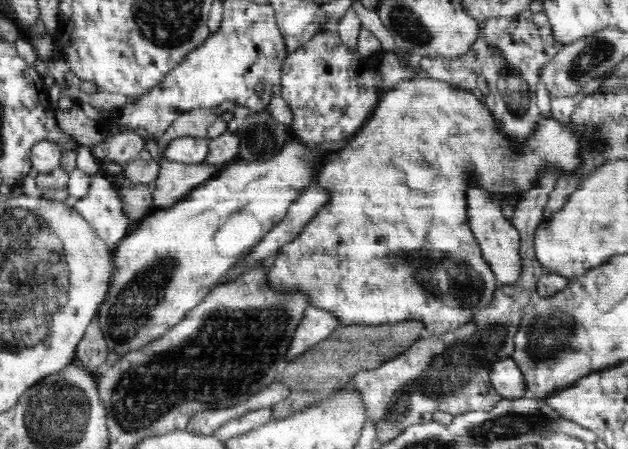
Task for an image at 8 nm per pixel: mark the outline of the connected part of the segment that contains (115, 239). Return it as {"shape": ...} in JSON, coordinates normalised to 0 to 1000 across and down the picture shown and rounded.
{"shape":[[[123,323],[118,347],[121,352],[121,372],[143,390],[145,408],[139,434],[124,445],[116,465],[123,468],[142,494],[142,501],[172,548],[182,552],[210,510],[205,506],[205,486],[196,472],[193,437],[186,432],[186,421],[177,408],[177,394],[169,394],[164,388],[162,365],[148,345],[145,327]]]}

